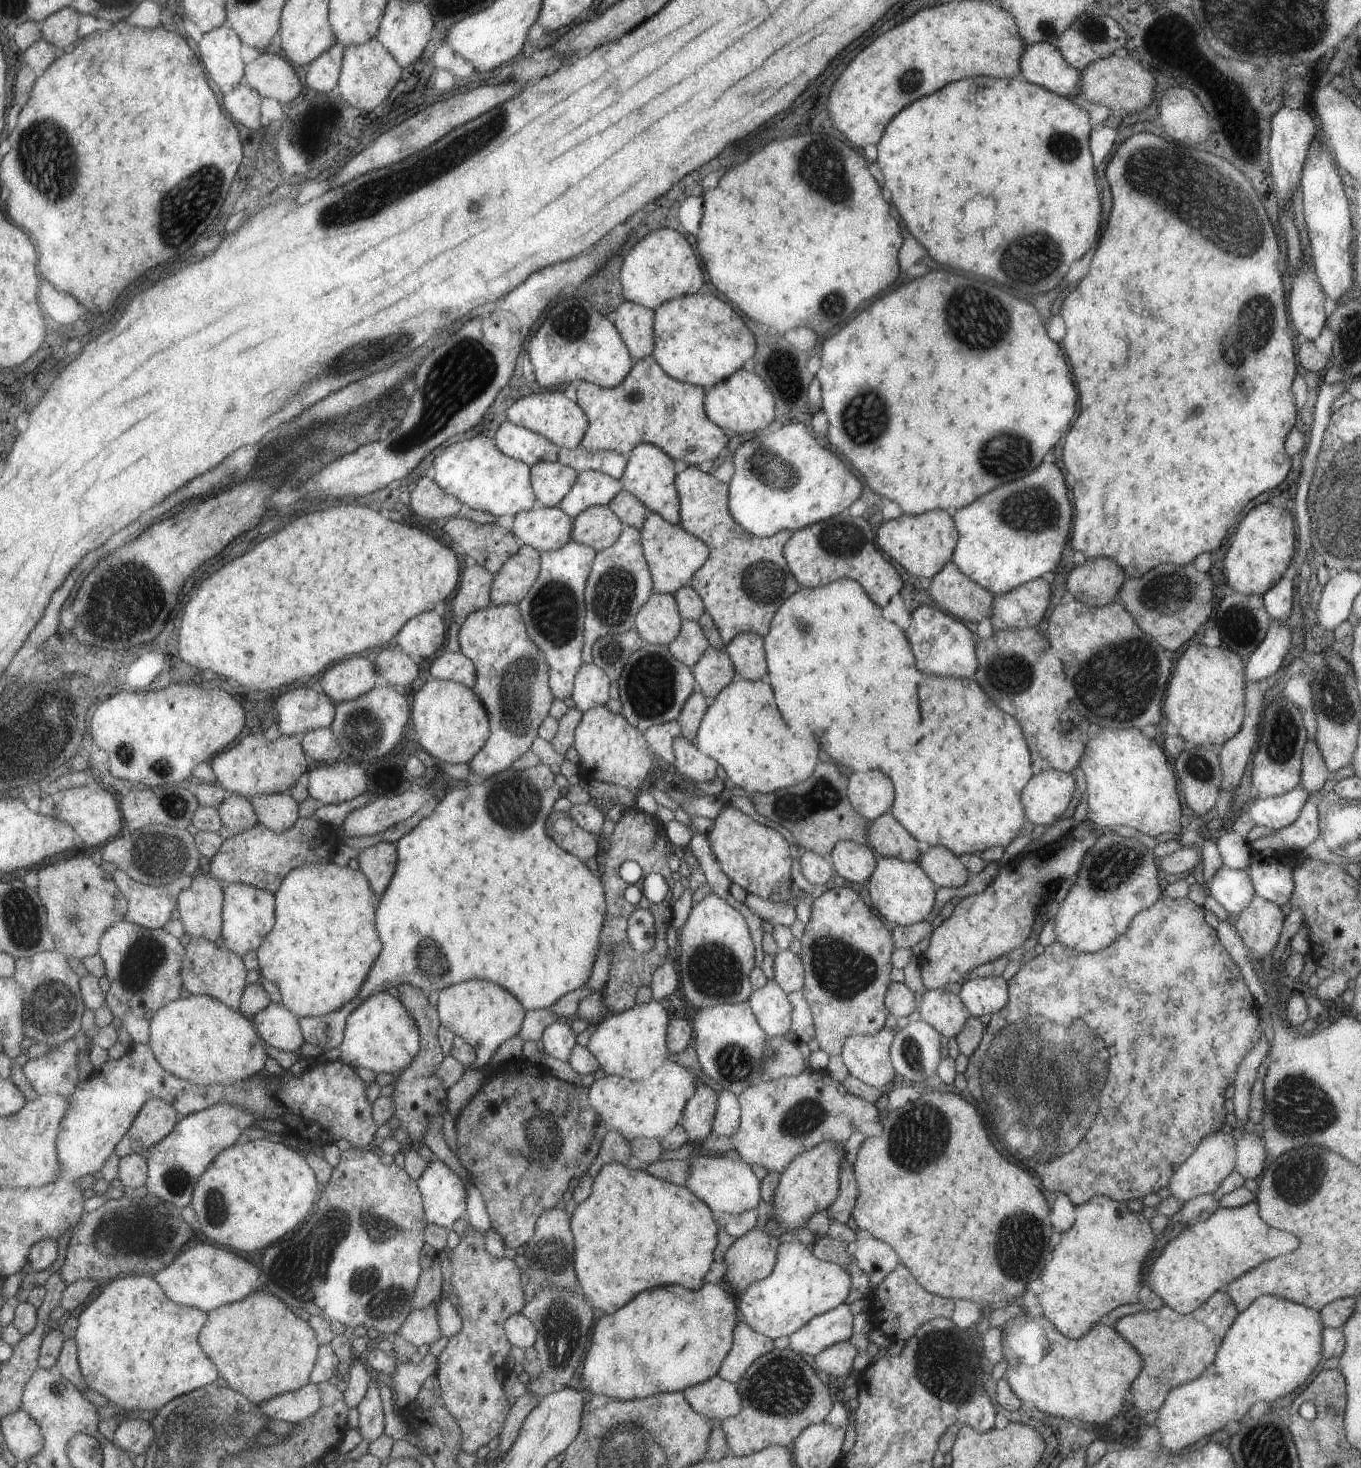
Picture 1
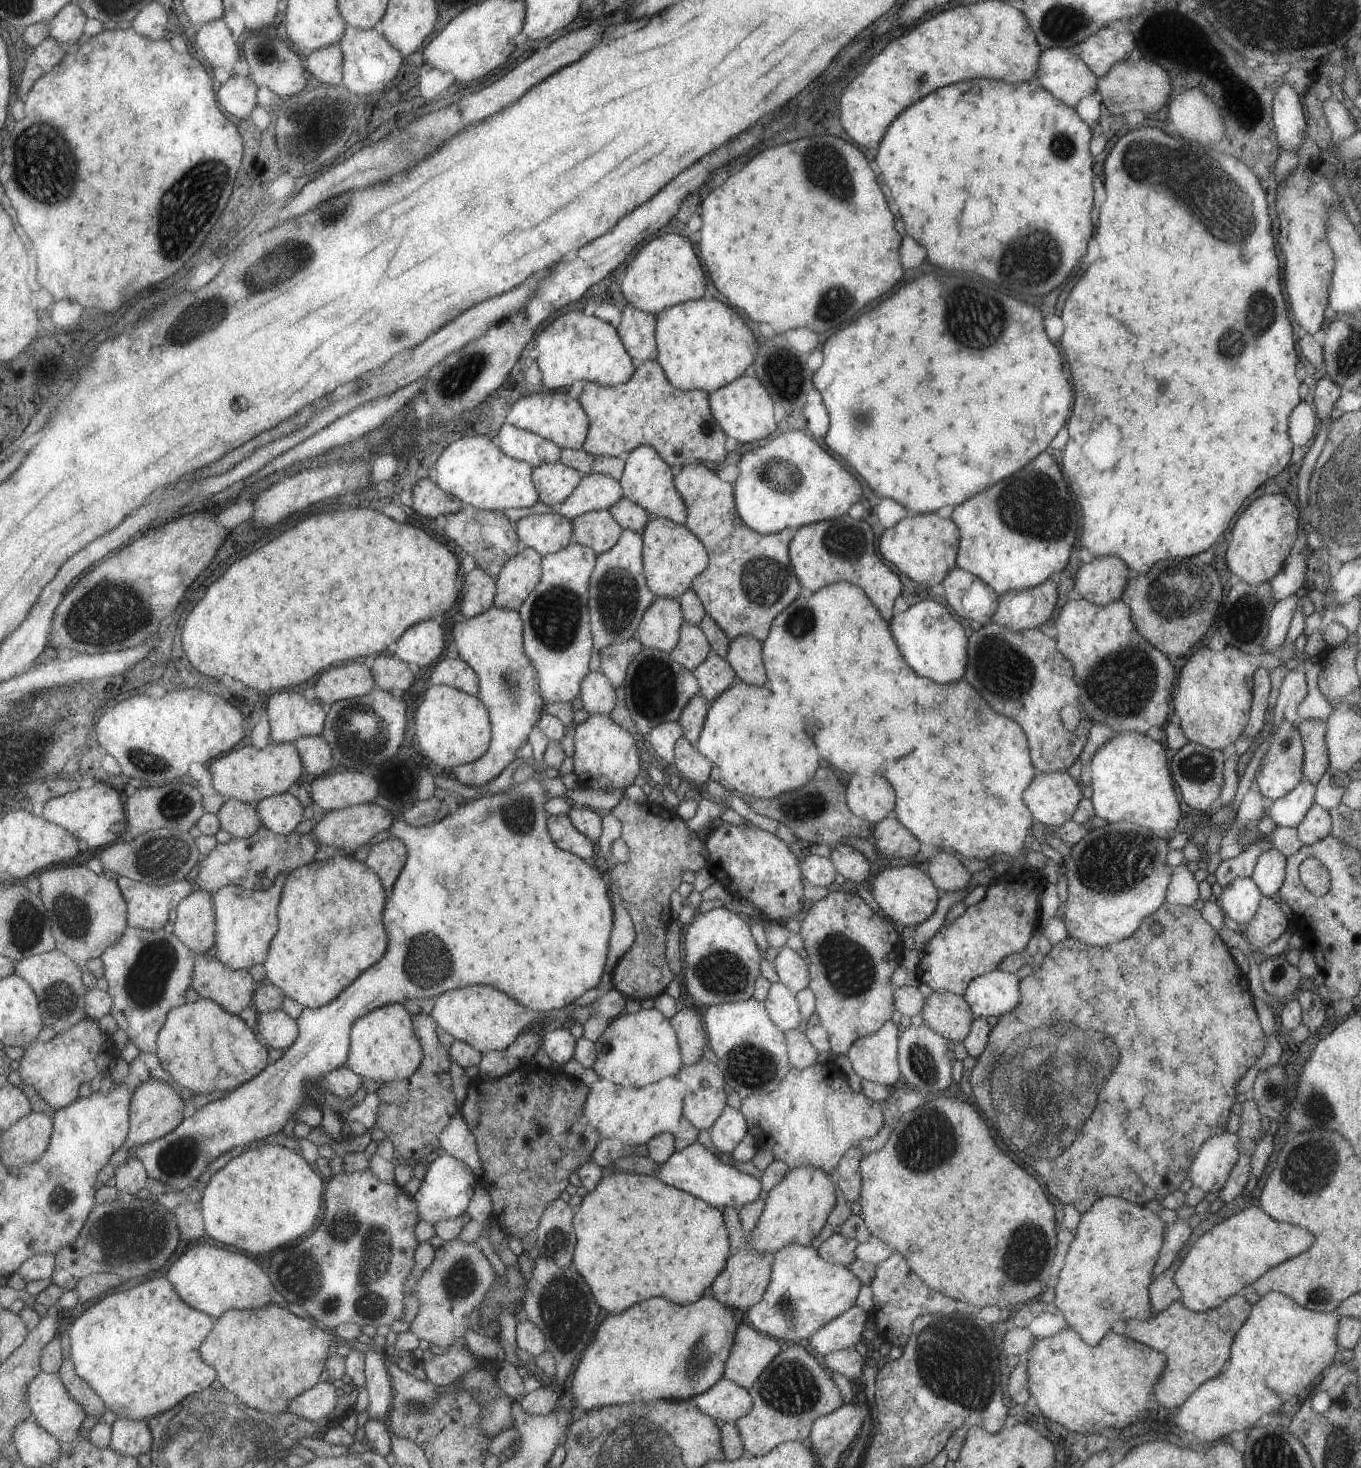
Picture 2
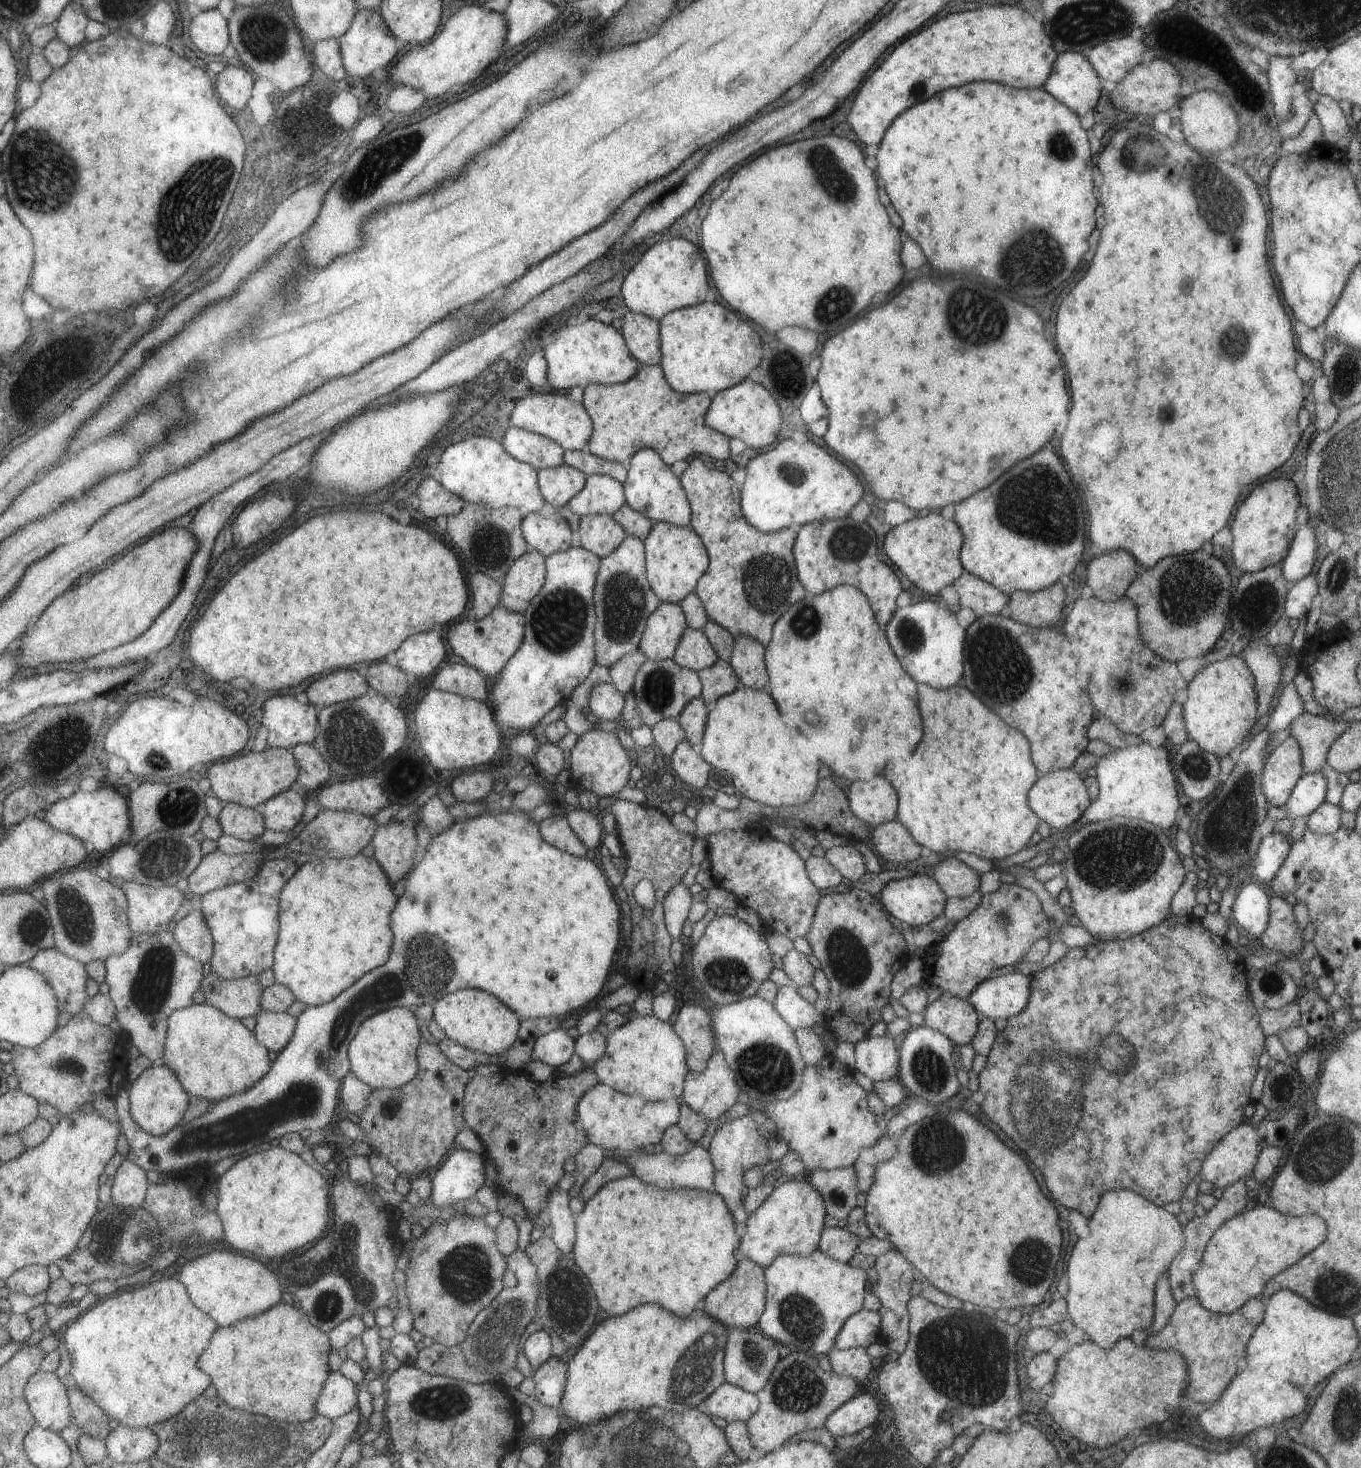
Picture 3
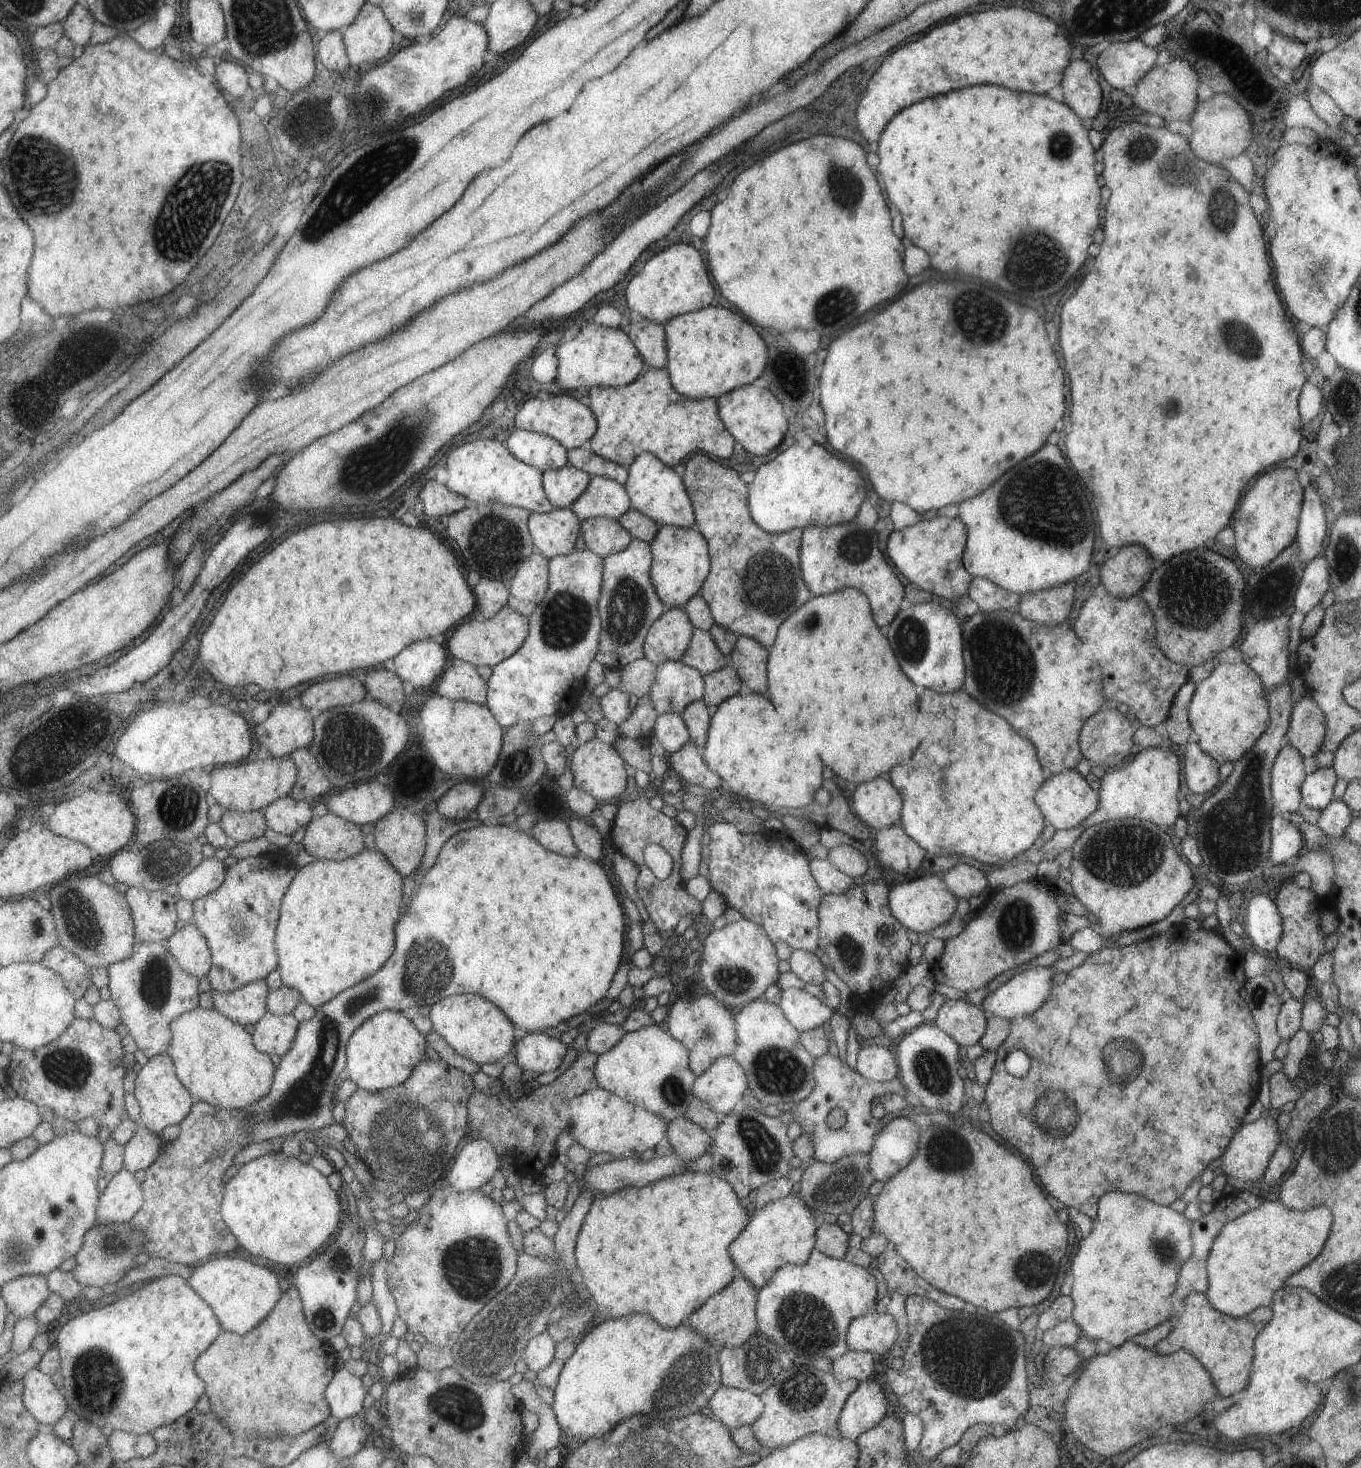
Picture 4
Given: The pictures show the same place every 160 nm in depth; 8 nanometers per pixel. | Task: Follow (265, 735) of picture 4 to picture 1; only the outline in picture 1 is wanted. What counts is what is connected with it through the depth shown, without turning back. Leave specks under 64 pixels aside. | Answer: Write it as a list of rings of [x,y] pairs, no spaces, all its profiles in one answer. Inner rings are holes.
[[[309,687],[295,688],[275,698],[272,707],[277,713],[277,726],[281,735],[301,734],[313,729],[329,728],[334,717],[335,704],[325,693],[318,694]]]

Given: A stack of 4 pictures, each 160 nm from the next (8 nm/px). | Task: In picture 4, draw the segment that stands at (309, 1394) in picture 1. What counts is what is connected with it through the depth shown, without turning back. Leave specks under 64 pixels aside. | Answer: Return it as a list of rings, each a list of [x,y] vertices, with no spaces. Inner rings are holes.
[[[344,1367],[333,1374],[324,1396],[330,1415],[339,1421],[361,1414],[369,1401],[360,1378],[349,1374]]]

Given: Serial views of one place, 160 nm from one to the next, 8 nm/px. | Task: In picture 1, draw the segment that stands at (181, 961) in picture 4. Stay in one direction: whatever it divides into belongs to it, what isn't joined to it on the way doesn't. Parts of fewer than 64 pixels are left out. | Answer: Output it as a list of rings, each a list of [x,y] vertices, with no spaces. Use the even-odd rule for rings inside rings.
[[[199,874],[177,895],[178,919],[189,937],[213,943],[220,935],[223,886],[211,875]]]

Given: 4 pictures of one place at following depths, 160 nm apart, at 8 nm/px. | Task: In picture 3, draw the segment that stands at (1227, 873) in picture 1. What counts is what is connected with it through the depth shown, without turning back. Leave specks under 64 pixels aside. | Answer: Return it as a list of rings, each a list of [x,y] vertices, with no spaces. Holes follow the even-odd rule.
[[[1259,882],[1240,886],[1232,902],[1233,922],[1257,939],[1268,925],[1269,899]]]

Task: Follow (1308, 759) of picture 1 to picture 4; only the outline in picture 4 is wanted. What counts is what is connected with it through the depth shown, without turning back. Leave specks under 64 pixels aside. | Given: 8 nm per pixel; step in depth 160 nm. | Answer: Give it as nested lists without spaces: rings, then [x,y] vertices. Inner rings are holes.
[[[1305,692],[1293,704],[1286,738],[1301,757],[1311,757],[1325,738],[1326,723],[1319,706]]]

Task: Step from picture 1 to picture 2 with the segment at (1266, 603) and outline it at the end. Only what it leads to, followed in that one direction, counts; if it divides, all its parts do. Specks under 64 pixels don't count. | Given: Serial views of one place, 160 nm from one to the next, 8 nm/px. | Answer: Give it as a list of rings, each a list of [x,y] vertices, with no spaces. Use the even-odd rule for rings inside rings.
[[[1306,550],[1296,554],[1289,553],[1284,560],[1281,572],[1270,580],[1272,595],[1276,602],[1290,594],[1299,592],[1299,590],[1305,590],[1307,586],[1305,577],[1306,557],[1303,553],[1305,554]]]

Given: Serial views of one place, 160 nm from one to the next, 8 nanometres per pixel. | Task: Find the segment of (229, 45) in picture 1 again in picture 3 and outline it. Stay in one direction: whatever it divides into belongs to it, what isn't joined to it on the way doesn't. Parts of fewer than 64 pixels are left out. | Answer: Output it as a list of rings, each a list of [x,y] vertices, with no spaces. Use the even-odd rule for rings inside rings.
[[[217,7],[192,13],[189,40],[201,52],[222,59],[223,49],[229,43],[228,26]]]

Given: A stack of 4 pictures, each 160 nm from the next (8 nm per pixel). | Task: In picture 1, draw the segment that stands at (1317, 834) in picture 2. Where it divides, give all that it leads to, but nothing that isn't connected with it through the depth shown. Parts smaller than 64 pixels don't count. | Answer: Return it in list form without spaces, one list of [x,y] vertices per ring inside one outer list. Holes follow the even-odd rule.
[[[1315,800],[1307,801],[1291,824],[1249,843],[1252,858],[1277,859],[1283,858],[1288,851],[1302,852],[1305,846],[1317,838],[1317,818]]]

